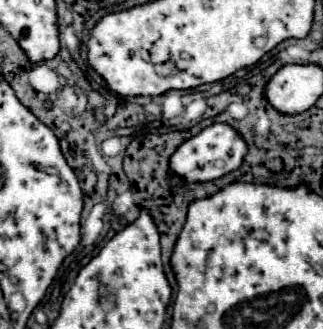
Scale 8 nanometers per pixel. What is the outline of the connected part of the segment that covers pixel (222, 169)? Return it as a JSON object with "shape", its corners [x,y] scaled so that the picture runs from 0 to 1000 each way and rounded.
{"shape":[[[663,374],[638,392],[625,392],[594,422],[570,429],[557,441],[557,453],[545,453],[545,465],[533,471],[533,489],[526,489],[526,514],[533,514],[533,526],[557,526],[563,538],[576,538],[582,550],[663,550],[663,544],[737,514],[762,459],[768,459],[768,441],[724,386],[712,386],[706,374]]]}

